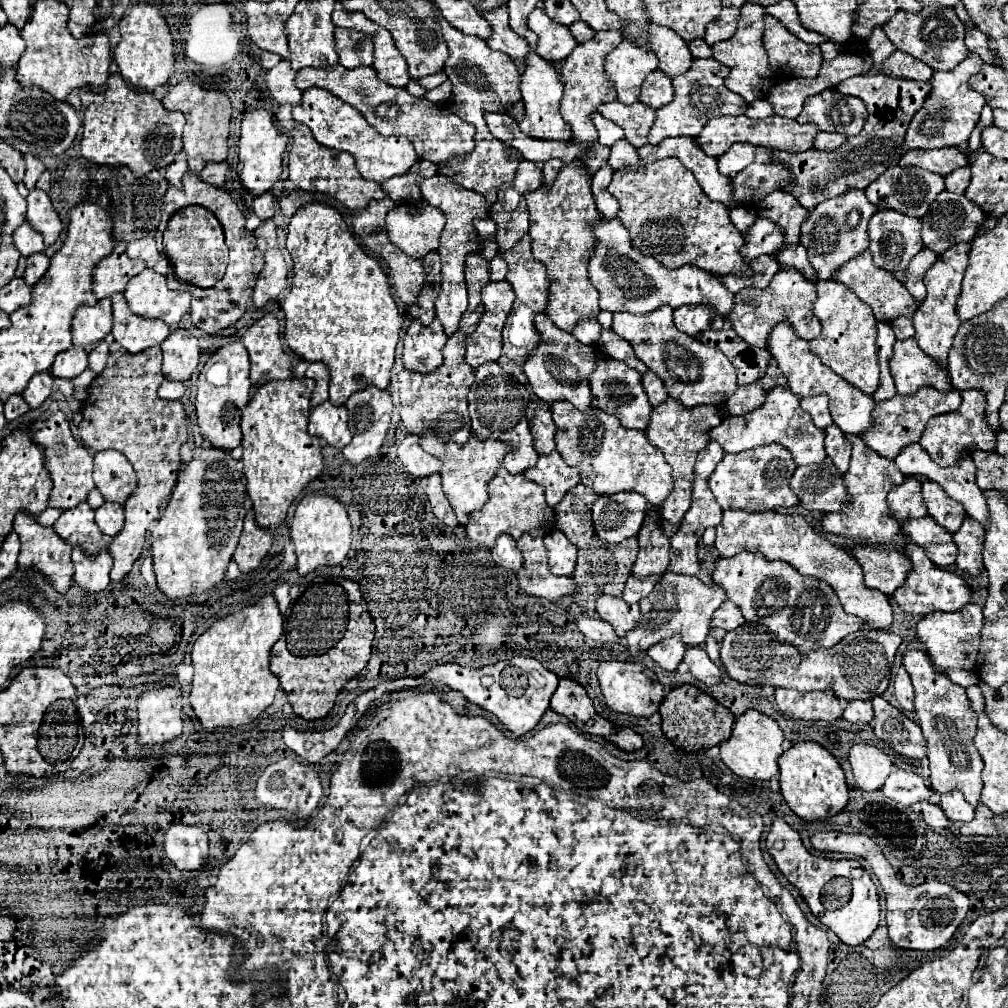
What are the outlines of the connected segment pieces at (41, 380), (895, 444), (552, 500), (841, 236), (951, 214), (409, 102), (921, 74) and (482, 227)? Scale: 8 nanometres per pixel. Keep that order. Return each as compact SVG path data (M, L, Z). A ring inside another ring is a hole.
M42 372L30 380L22 398L28 402L30 408L38 408L50 396L50 390L52 390L52 376L48 372Z
M924 386L916 394L912 394L912 396L900 396L900 394L896 394L890 400L876 402L874 412L872 412L872 426L862 434L862 440L874 452L878 452L880 456L884 456L888 460L894 460L894 456L898 456L900 448L904 448L908 444L914 444L914 442L920 440L920 436L924 432L924 426L926 426L926 422L932 416L954 412L960 406L960 400L962 398L960 398L960 392L956 388L952 388L950 392L938 392L932 386Z
M558 452L540 456L536 468L526 470L524 476L546 488L546 504L550 508L554 508L564 498L564 494L580 482L580 470L564 464Z
M852 190L842 196L830 198L826 202L818 204L810 212L808 220L802 224L800 244L808 250L808 260L816 268L820 280L828 280L836 272L836 268L840 268L854 256L862 254L864 250L868 250L866 226L874 212L876 212L874 204L870 204L866 200L866 194L860 190Z
M944 190L936 198L936 202L930 206L930 212L922 218L922 240L926 248L930 248L936 254L942 254L958 242L970 242L976 236L978 228L984 224L984 220L986 220L986 214L976 204L970 204L966 196L950 194Z
M334 64L334 68L302 68L296 72L296 86L300 90L318 86L332 92L346 104L354 106L382 136L406 136L414 144L420 160L440 164L474 150L472 124L466 124L454 116L454 112L450 112L444 104L434 104L426 98L410 96L406 88L388 86L370 66L358 66L352 70L342 68L340 64Z
M896 50L890 58L886 58L880 66L880 72L884 72L890 78L906 78L906 80L930 80L930 76L934 74L930 66L922 64L920 60L912 58L902 50Z
M486 218L486 220L476 220L474 226L476 226L480 238L490 238L490 236L496 234L496 224L494 224L494 220L490 220L490 218Z

